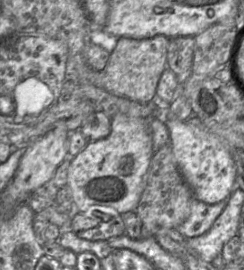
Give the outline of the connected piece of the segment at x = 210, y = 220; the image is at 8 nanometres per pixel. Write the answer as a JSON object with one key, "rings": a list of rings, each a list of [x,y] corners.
{"rings":[[[195,198],[192,199],[188,218],[176,229],[186,239],[198,237],[206,233],[221,214],[228,202],[228,198],[215,203],[207,204]]]}

